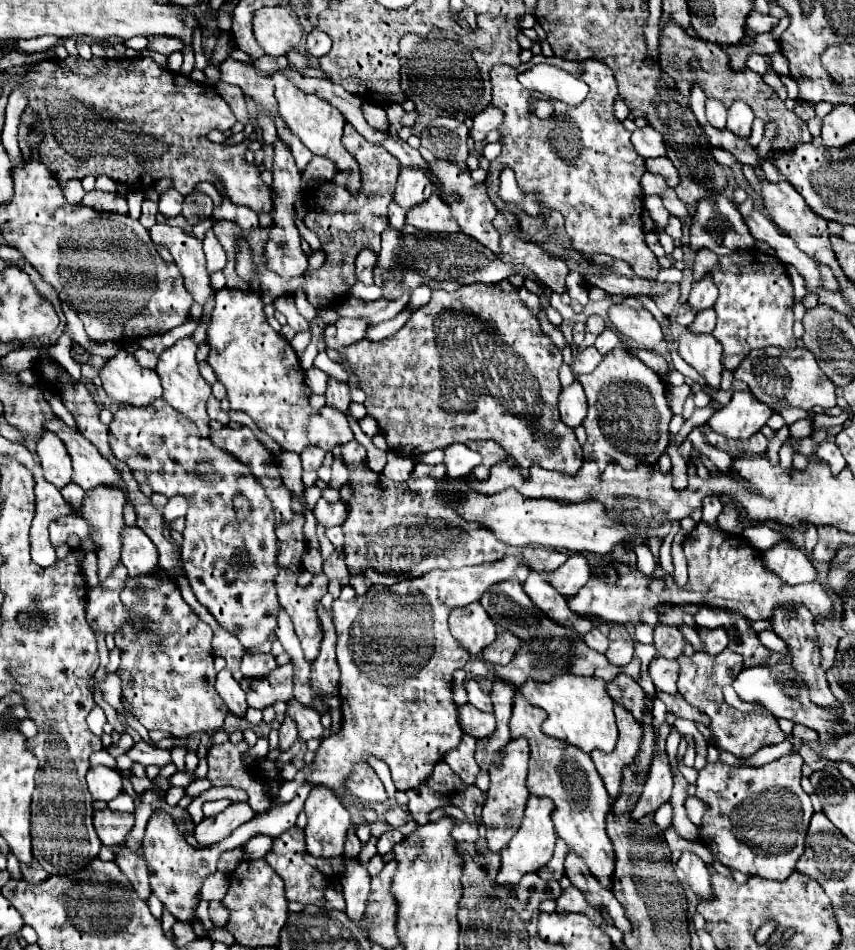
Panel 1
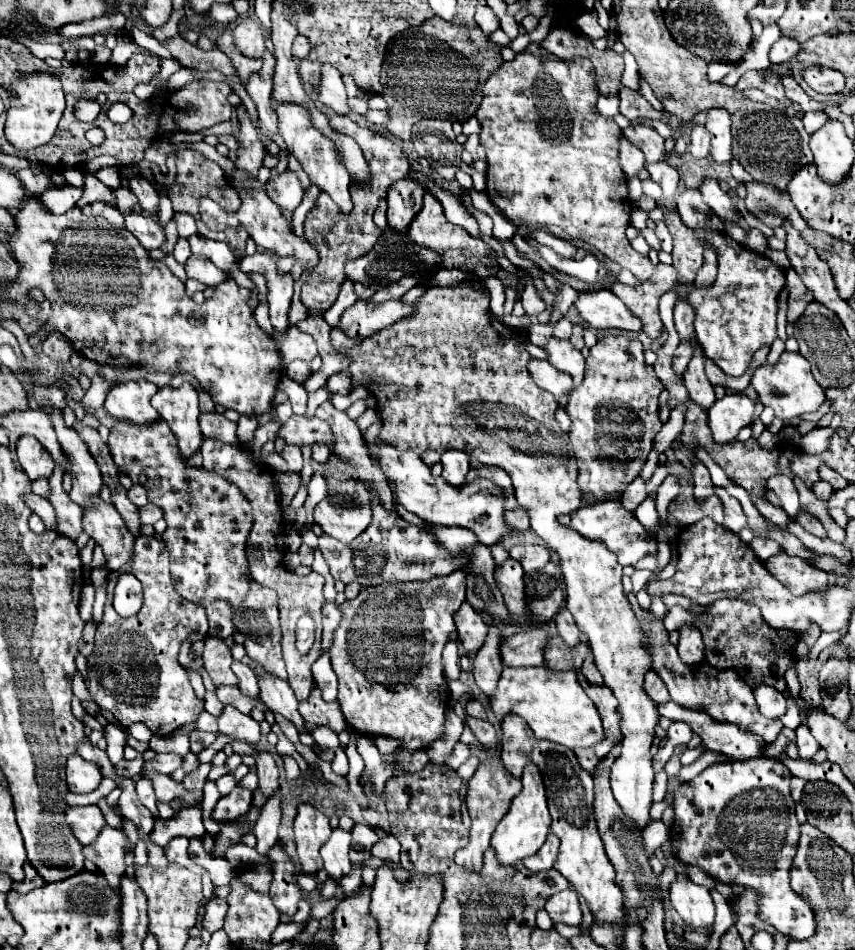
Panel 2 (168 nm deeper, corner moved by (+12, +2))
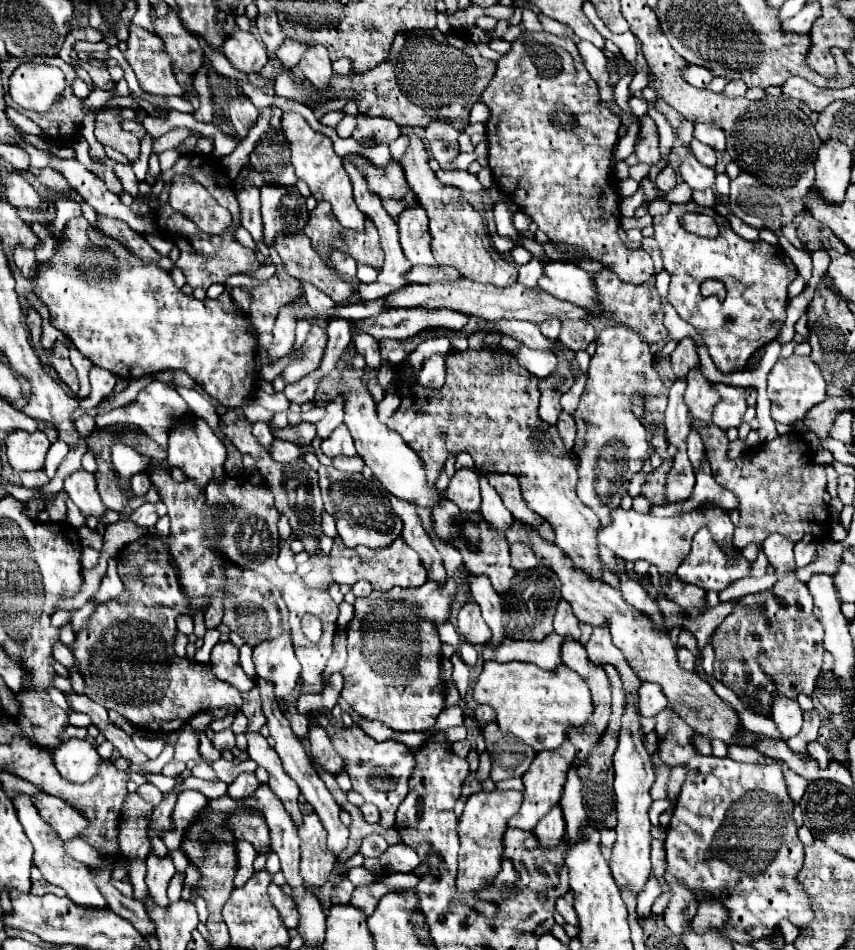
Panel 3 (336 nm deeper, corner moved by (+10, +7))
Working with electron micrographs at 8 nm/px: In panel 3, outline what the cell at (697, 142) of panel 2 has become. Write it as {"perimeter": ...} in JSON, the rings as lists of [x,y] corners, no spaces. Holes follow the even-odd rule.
{"perimeter":[[[693,140],[693,142],[691,142],[691,150],[693,150],[695,158],[697,158],[701,164],[705,164],[705,166],[709,166],[709,168],[715,168],[717,158],[715,158],[715,150],[713,150],[713,148],[701,144],[699,140]]]}

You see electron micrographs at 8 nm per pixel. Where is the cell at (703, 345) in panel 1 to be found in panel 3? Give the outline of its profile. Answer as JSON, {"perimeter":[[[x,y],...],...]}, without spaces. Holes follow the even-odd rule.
{"perimeter":[[[699,370],[689,372],[685,390],[685,404],[689,408],[689,416],[701,424],[709,424],[717,402],[719,394],[713,390],[711,382]]]}

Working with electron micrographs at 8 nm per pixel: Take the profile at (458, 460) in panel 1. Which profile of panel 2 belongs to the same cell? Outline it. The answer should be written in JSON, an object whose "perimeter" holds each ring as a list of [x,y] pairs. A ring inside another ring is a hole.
{"perimeter":[[[445,451],[441,455],[443,479],[451,485],[463,485],[465,475],[469,471],[469,455],[465,451]]]}

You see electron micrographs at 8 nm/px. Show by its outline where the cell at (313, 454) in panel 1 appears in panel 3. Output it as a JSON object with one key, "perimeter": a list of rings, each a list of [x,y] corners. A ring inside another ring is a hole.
{"perimeter":[[[273,440],[271,448],[269,448],[269,454],[277,460],[277,462],[283,462],[283,464],[289,464],[293,460],[297,460],[301,456],[301,450],[297,448],[297,444],[293,442],[285,442],[285,440]]]}

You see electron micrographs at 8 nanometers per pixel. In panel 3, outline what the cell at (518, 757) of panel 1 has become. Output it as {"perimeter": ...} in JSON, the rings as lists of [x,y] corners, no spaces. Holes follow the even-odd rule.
{"perimeter":[[[493,790],[491,794],[479,792],[467,798],[463,816],[459,818],[459,874],[457,888],[459,890],[479,890],[489,886],[495,876],[501,872],[503,860],[503,834],[507,830],[507,822],[513,814],[517,814],[521,806],[523,794],[517,790]]]}

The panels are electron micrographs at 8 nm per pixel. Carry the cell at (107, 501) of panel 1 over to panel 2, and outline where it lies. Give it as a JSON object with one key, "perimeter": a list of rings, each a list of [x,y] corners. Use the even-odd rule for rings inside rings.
{"perimeter":[[[45,407],[45,411],[53,417],[57,441],[61,443],[63,451],[67,453],[67,457],[71,461],[73,489],[69,493],[69,499],[73,503],[77,503],[83,511],[89,511],[93,507],[93,499],[99,497],[101,485],[103,485],[99,467],[97,467],[95,459],[91,457],[91,453],[87,451],[85,441],[71,427],[65,427],[65,423],[61,419],[61,409]]]}

